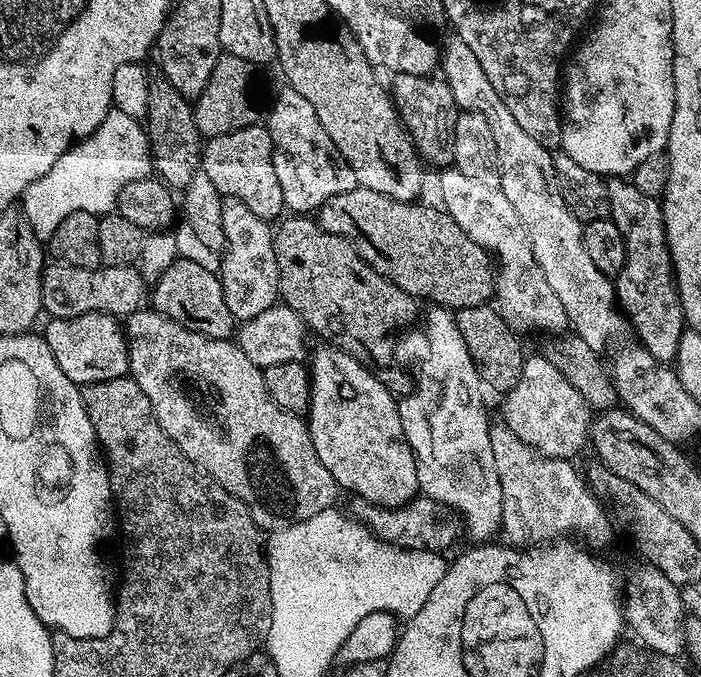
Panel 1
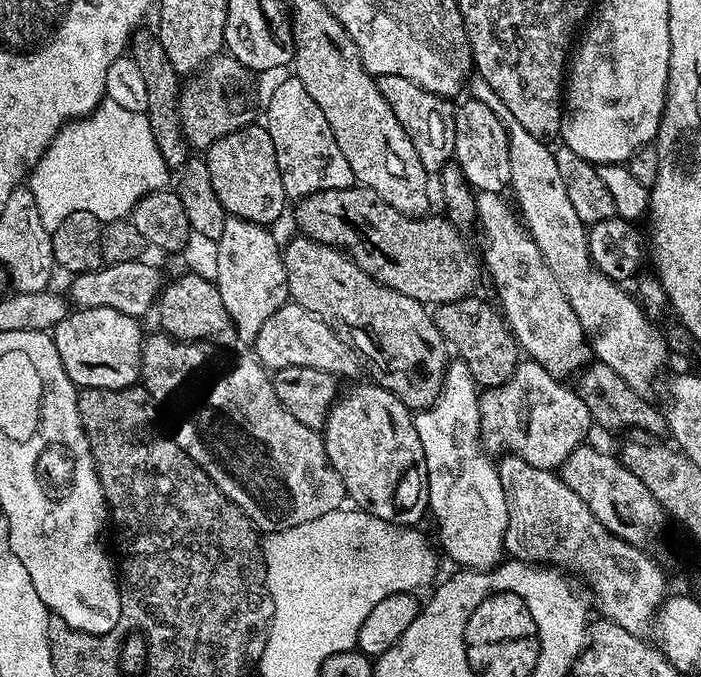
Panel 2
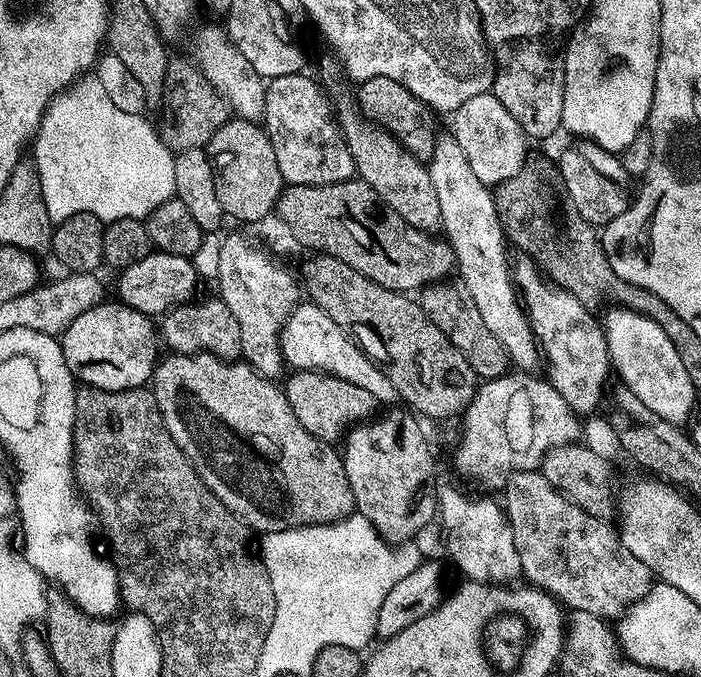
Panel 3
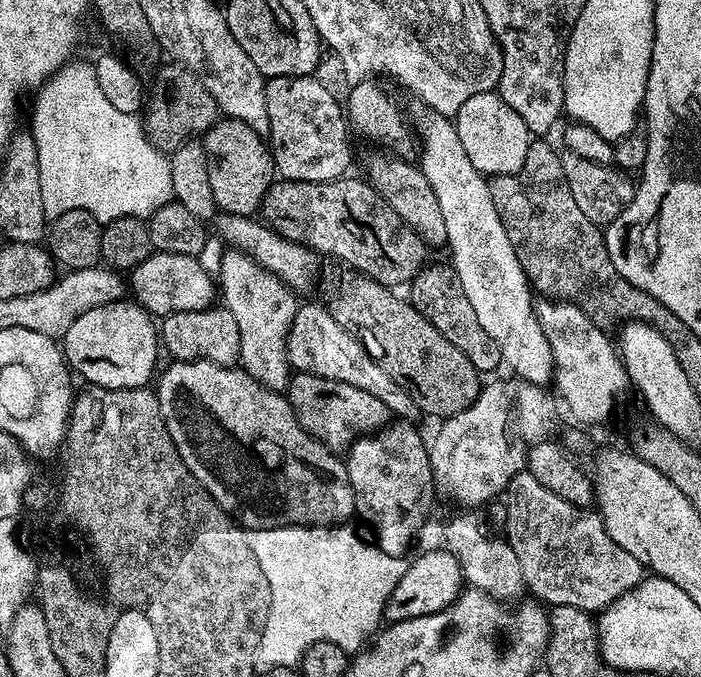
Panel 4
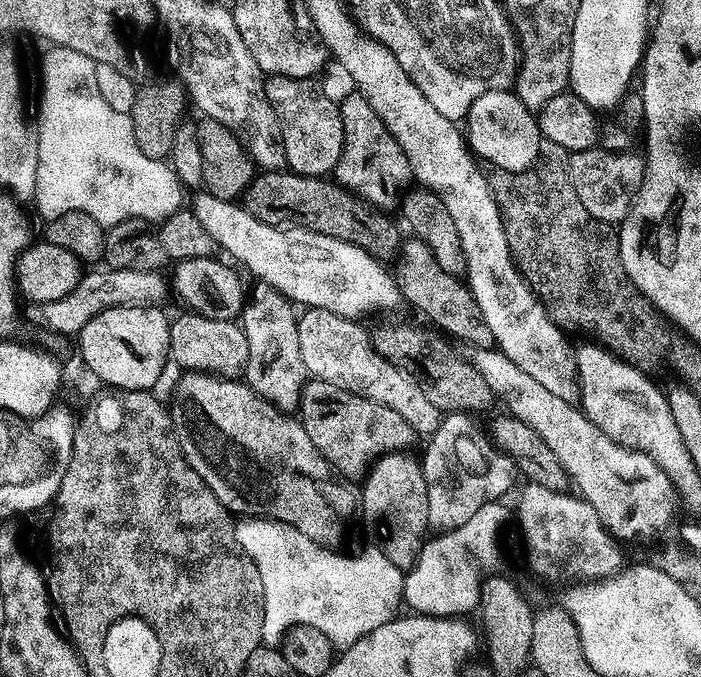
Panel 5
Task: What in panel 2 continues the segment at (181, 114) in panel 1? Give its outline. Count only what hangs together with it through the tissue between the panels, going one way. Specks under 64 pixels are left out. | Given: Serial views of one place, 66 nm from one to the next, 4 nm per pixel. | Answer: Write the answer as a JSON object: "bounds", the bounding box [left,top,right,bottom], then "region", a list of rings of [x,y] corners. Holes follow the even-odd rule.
{"bounds":[130,31,190,170],"region":[[[137,31],[133,35],[130,41],[130,55],[138,65],[141,77],[145,81],[147,106],[145,116],[150,122],[150,130],[153,131],[154,140],[158,144],[163,160],[167,162],[169,169],[176,170],[183,167],[190,156],[190,148],[182,133],[180,108],[178,107],[182,84],[162,48],[159,37],[155,33],[150,34],[144,31]]]}

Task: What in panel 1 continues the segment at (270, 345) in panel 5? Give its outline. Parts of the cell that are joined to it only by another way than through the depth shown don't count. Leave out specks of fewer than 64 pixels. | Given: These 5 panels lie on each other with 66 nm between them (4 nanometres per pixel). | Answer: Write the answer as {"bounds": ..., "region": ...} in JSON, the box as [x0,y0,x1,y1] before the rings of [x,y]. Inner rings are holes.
{"bounds":[218,199,280,322],"region":[[[225,199],[222,206],[222,231],[226,234],[226,246],[219,261],[218,275],[220,285],[226,298],[226,306],[230,306],[230,314],[237,322],[250,318],[258,318],[262,310],[270,310],[280,300],[280,279],[278,278],[278,258],[274,258],[274,228],[271,223],[258,214],[254,214],[242,202]]]}

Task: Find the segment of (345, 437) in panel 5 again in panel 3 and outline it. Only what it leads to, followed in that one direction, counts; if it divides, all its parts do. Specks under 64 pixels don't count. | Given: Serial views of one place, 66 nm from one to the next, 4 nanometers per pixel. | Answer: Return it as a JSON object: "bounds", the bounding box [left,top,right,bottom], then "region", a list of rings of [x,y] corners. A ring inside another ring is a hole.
{"bounds":[282,370,378,442],"region":[[[296,370],[291,375],[292,377],[282,384],[286,402],[290,402],[294,418],[298,418],[298,422],[302,422],[302,426],[319,440],[336,442],[340,435],[340,439],[345,435],[346,424],[368,415],[371,417],[372,410],[378,406],[374,394],[354,386],[354,382],[346,382],[342,378],[331,376],[328,372]]]}

